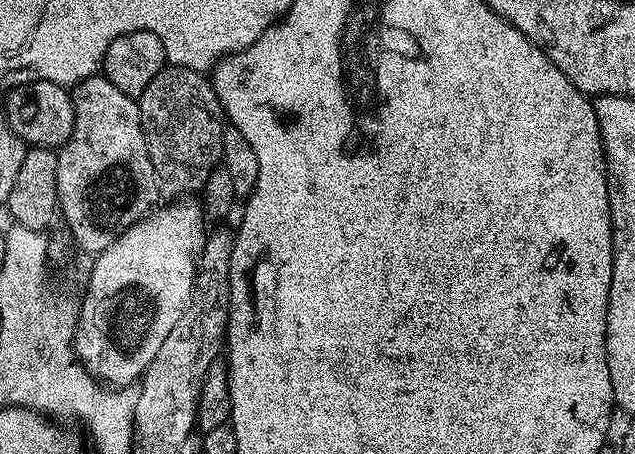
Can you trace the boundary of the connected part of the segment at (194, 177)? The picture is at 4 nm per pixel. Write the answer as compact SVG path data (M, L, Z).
M168 64L137 100L141 131L162 188L171 195L198 194L223 159L225 114L214 84L202 73Z

